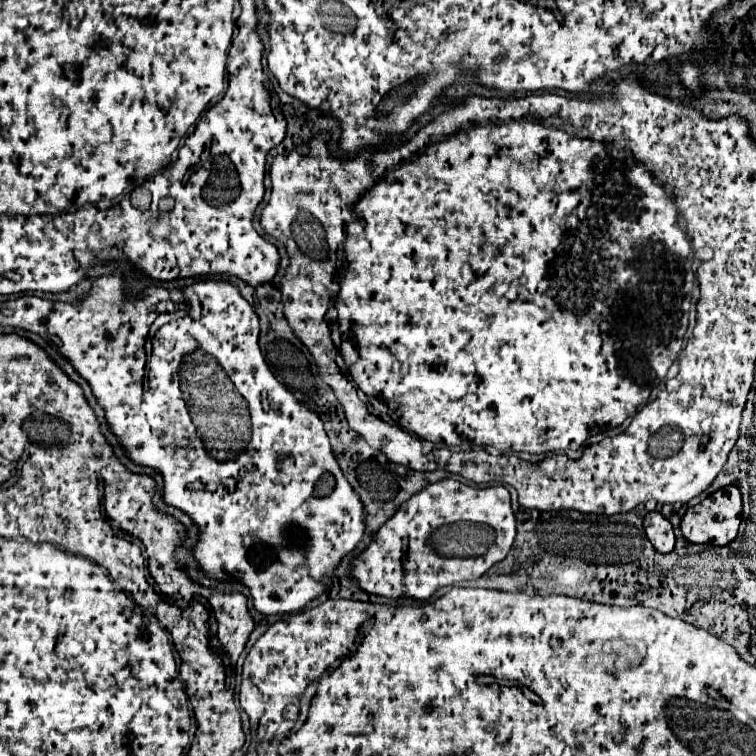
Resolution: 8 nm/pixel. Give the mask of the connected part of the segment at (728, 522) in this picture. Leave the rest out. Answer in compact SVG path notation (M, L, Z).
M729 485L711 493L705 501L691 505L681 521L681 533L689 543L729 545L737 537L739 525L741 525L741 493L735 485Z

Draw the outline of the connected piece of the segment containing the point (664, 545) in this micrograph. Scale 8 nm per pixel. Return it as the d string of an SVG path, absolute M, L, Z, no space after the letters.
M657 511L649 513L643 521L645 525L645 535L653 543L653 547L659 553L671 553L675 547L675 535L673 535L673 525Z

